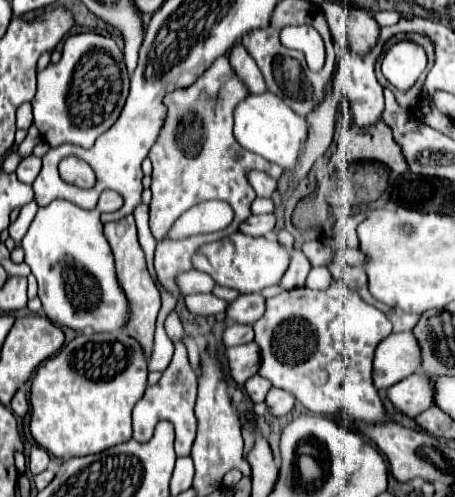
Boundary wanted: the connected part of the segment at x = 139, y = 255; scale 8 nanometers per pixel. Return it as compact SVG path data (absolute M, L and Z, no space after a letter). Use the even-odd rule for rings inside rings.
M128 215L126 219L120 219L116 223L106 223L104 225L104 235L106 235L106 239L112 247L112 253L114 253L118 283L120 283L120 287L122 287L126 299L128 299L128 305L130 305L130 319L126 321L126 331L128 331L130 337L138 339L144 355L150 357L152 355L152 345L154 345L156 315L160 311L160 289L156 287L154 279L150 277L150 273L146 269L146 259L144 259L144 251L138 243L134 217Z

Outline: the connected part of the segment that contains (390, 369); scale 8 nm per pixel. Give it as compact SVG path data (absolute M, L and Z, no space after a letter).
M410 331L388 335L374 351L372 381L378 391L392 387L420 367L418 341Z

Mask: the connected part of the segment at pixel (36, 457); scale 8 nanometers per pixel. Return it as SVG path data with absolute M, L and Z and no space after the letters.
M32 447L32 451L30 451L30 471L32 471L32 475L38 475L38 473L42 473L46 467L48 467L48 461L50 461L50 457L48 457L48 453L46 451L42 451L42 447Z

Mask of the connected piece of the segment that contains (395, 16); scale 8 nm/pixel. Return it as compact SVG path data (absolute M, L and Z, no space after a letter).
M378 11L372 15L376 19L376 23L380 23L382 27L388 25L396 25L400 21L400 11Z

